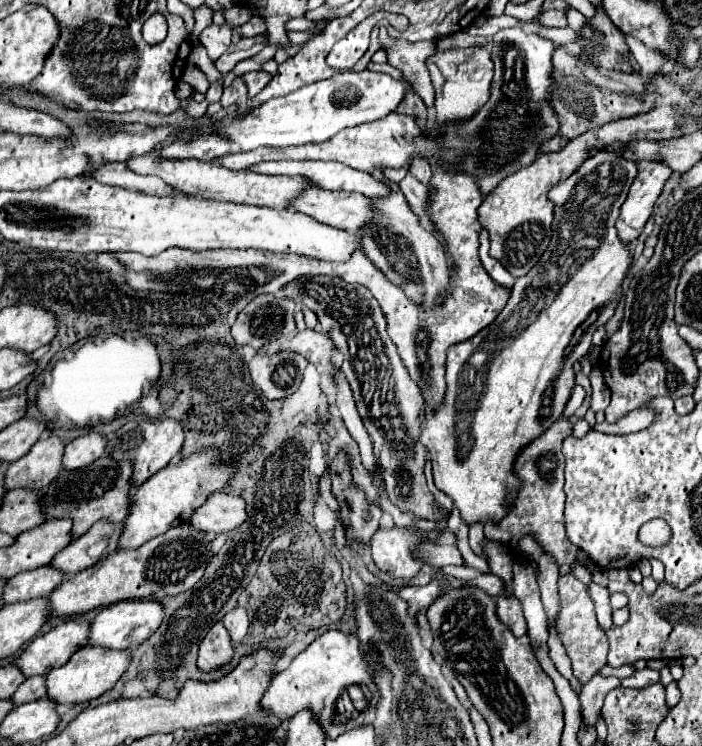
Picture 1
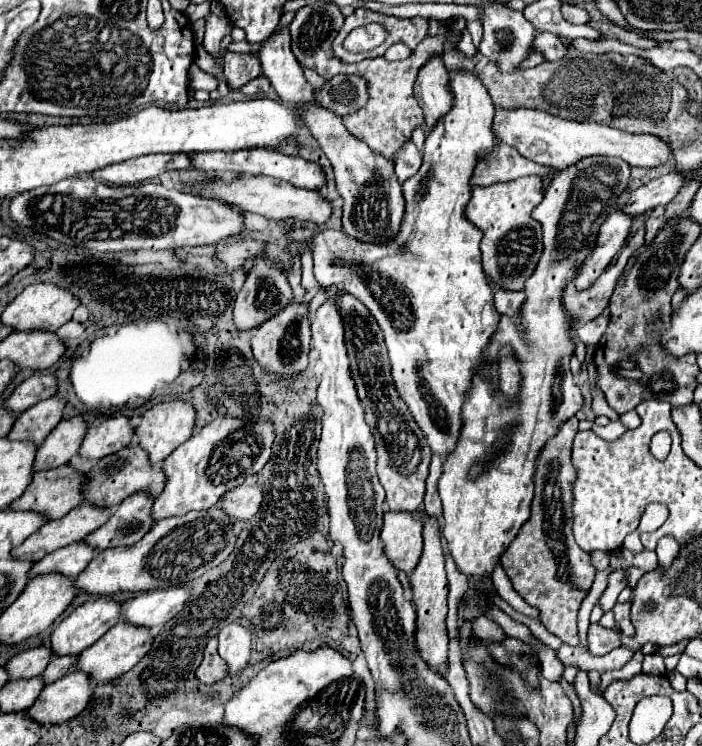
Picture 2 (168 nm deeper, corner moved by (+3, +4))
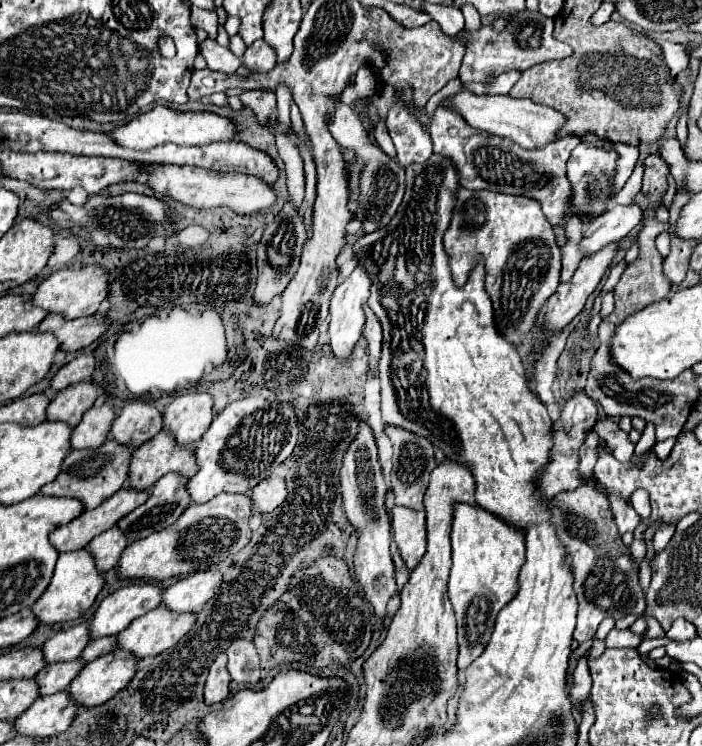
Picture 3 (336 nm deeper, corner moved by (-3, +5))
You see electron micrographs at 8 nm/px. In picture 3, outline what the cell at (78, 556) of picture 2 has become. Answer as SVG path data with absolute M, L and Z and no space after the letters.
M114 527L114 529L108 529L106 533L100 533L100 537L94 537L86 545L86 549L94 557L96 569L100 573L106 573L116 567L118 557L126 545L128 545L128 539L124 537L124 533L118 527Z

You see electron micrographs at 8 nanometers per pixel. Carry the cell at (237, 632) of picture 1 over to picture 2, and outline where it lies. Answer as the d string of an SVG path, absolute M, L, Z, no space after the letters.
M228 624L222 628L218 640L220 640L218 654L228 664L228 672L236 674L244 670L250 662L250 648L252 648L250 632L240 624Z

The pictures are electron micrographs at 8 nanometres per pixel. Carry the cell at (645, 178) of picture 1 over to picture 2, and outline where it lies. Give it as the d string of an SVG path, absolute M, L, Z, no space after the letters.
M612 212L606 218L606 222L598 232L596 248L590 252L590 256L584 260L584 264L578 270L578 276L574 280L576 290L590 288L598 280L598 276L612 264L612 260L618 256L618 252L626 242L630 226L632 226L632 218L628 218L626 214Z

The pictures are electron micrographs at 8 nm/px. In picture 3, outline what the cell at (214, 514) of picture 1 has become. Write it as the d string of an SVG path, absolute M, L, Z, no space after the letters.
M270 475L266 479L262 479L252 491L250 491L250 499L252 499L252 507L256 513L270 513L274 511L278 505L284 503L286 499L286 483L284 477L280 479L278 475Z

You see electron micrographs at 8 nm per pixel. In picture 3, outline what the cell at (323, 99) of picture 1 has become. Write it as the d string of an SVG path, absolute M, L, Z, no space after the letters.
M158 105L140 117L132 119L126 125L118 125L114 131L110 131L110 139L116 145L124 145L128 149L136 151L148 151L158 145L166 143L176 143L176 145L186 145L186 147L198 147L198 145L208 145L216 141L234 141L238 129L234 125L234 119L218 115L214 111L176 111L164 105Z

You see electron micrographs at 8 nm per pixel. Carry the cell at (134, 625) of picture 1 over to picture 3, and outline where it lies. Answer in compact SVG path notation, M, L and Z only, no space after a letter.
M202 571L188 575L162 591L162 603L176 613L198 613L206 601L218 591L222 583L220 573Z

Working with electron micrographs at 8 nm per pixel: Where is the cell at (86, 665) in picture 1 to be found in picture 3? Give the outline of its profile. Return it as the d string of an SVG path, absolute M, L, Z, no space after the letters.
M156 607L118 633L116 649L128 651L136 659L154 657L174 647L190 631L194 621L194 613L174 613L166 607Z

